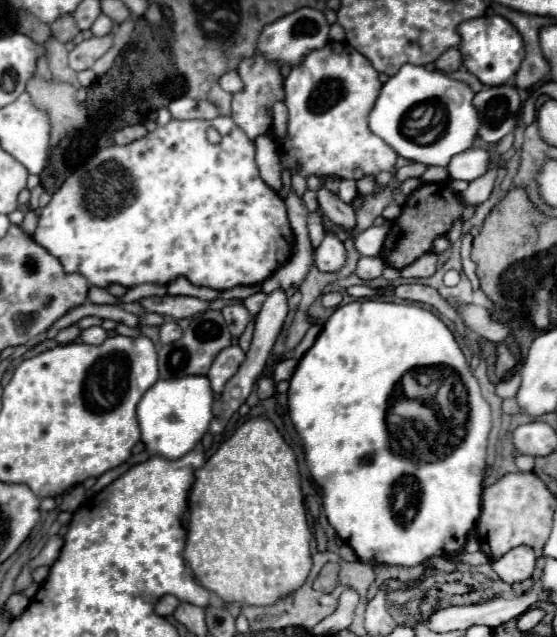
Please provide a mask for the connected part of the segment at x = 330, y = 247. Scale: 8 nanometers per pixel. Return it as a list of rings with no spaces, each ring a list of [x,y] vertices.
[[[326,233],[324,241],[314,251],[314,265],[324,273],[334,273],[344,263],[346,263],[344,243],[334,233]]]

